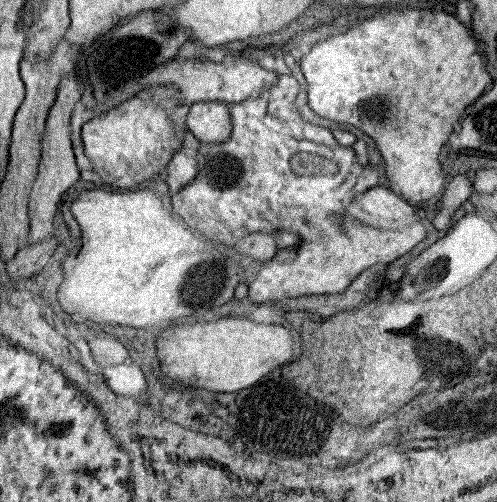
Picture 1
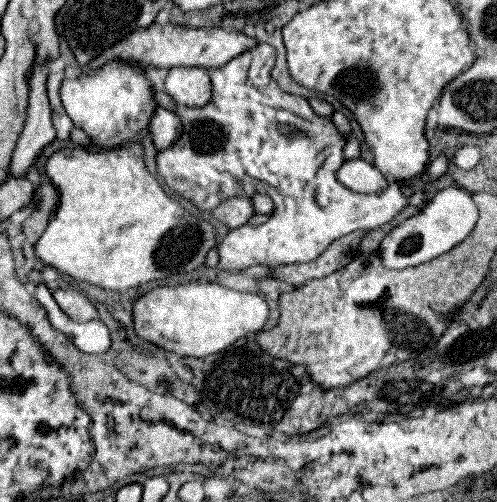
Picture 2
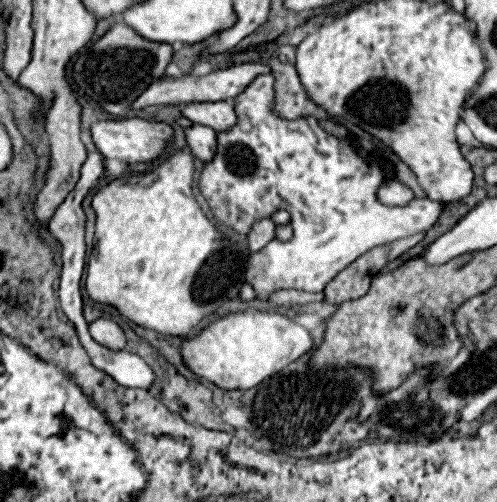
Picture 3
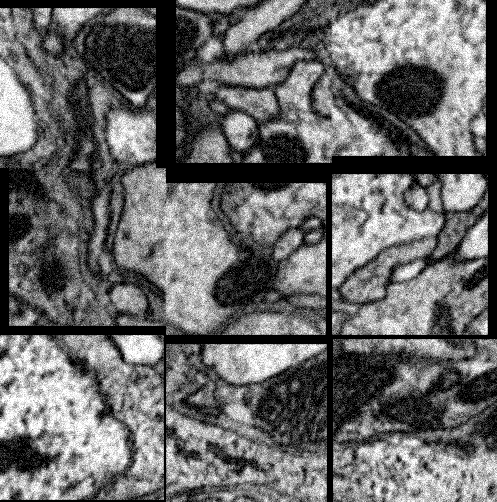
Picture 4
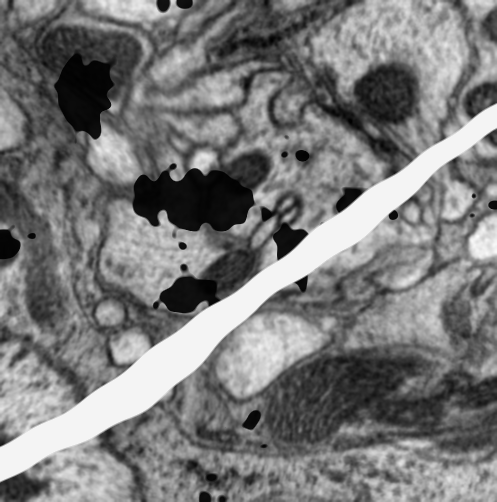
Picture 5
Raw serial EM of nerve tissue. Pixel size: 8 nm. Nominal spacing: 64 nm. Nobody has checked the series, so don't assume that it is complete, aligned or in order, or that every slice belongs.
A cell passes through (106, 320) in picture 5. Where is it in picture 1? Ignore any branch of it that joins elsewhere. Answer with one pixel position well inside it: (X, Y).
(108, 353)

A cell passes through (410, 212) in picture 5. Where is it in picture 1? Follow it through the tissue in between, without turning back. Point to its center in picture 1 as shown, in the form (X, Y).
(379, 208)

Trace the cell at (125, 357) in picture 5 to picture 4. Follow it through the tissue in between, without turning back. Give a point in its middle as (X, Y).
(138, 345)

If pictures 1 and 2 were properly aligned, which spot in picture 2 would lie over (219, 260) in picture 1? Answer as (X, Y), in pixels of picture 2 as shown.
(191, 225)

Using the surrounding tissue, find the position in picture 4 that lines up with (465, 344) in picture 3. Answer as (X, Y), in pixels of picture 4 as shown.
(489, 354)

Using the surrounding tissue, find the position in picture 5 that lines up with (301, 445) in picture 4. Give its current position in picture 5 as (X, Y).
(301, 448)

